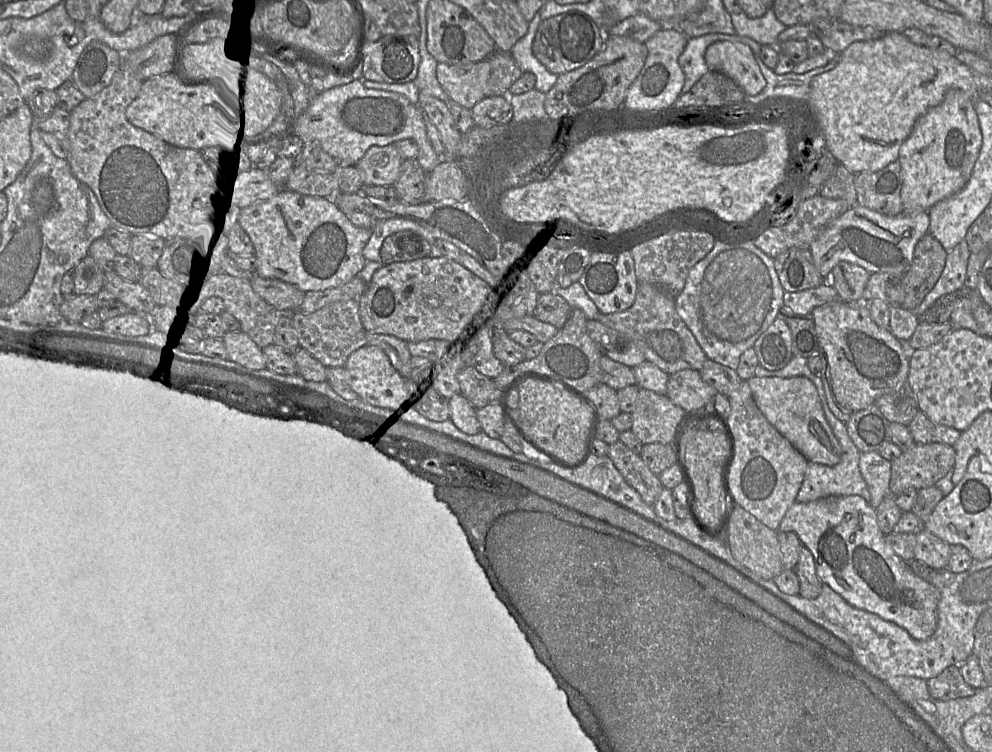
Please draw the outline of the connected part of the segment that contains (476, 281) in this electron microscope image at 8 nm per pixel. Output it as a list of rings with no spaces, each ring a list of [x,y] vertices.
[[[443,255],[382,265],[373,273],[358,304],[367,334],[391,335],[405,342],[440,339],[465,343],[497,324],[501,315],[501,299],[495,290],[470,270]]]

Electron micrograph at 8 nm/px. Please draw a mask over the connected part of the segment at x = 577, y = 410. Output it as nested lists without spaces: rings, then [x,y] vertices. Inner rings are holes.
[[[539,379],[526,380],[520,386],[519,391],[519,409],[516,405],[517,415],[519,417],[517,423],[521,426],[526,435],[540,447],[548,450],[564,461],[575,462],[579,460],[584,451],[588,429],[591,423],[591,411],[589,407],[561,385],[551,384]]]

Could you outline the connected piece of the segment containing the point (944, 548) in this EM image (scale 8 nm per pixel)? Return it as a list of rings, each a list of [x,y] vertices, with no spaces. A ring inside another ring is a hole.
[[[925,529],[916,535],[915,559],[935,570],[948,569],[951,545]]]

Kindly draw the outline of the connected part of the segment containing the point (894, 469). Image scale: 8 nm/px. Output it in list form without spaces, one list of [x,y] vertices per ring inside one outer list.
[[[916,443],[891,461],[890,495],[935,486],[954,468],[956,452],[945,443]]]

